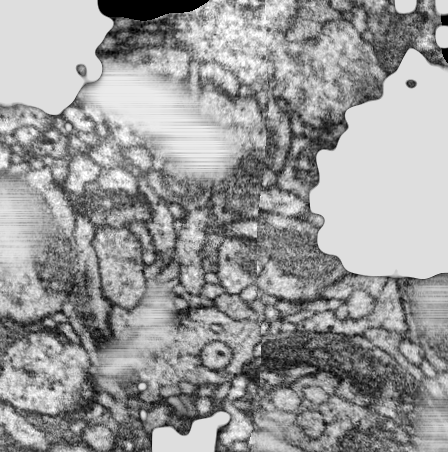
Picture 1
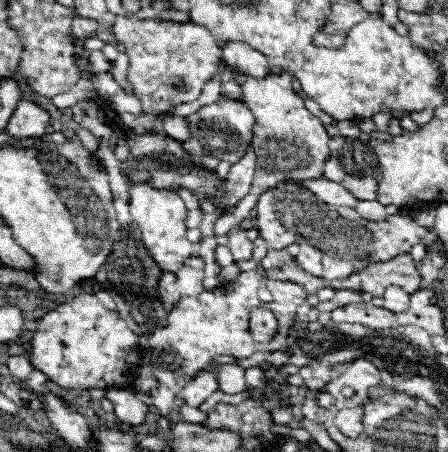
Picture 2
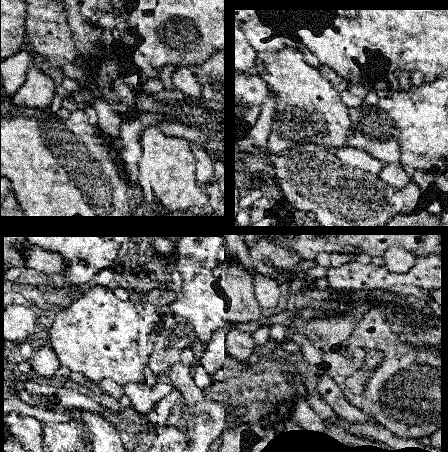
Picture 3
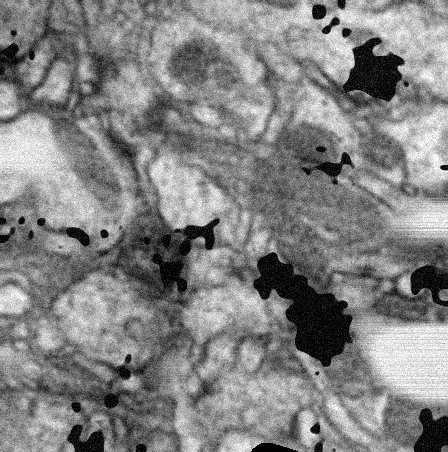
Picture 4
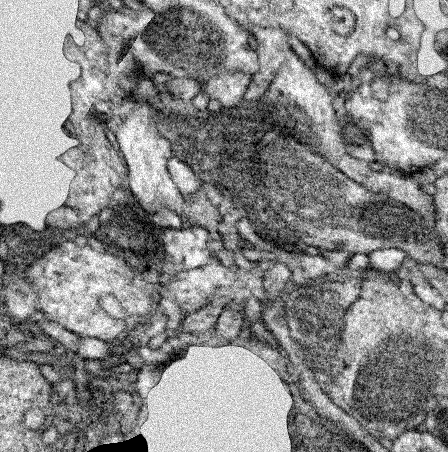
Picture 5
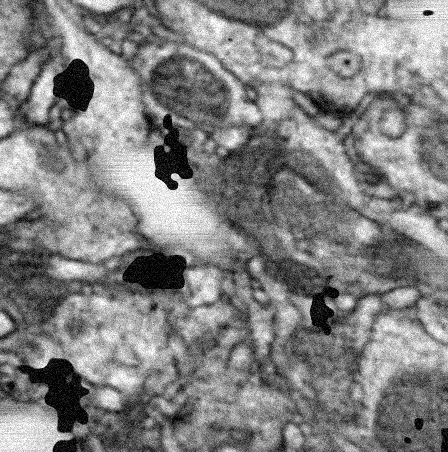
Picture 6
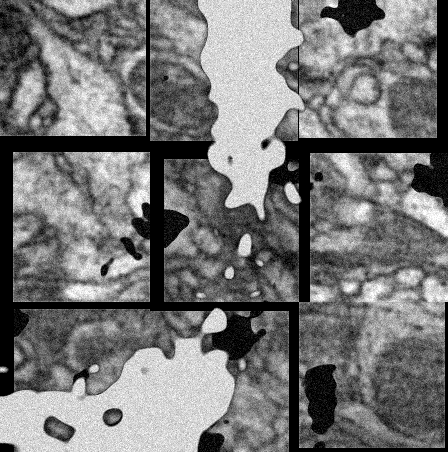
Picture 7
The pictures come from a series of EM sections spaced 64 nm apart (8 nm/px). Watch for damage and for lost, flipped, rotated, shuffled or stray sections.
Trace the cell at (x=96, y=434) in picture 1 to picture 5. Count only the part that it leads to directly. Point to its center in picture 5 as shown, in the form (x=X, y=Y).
(x=95, y=349)

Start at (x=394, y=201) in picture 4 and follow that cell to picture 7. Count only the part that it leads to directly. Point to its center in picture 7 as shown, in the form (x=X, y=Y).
(x=417, y=204)

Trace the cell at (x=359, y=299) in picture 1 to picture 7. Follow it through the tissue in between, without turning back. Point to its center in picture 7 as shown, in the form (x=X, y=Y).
(x=411, y=278)

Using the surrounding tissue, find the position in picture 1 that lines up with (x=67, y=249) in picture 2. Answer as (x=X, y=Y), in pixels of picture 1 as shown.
(x=28, y=282)

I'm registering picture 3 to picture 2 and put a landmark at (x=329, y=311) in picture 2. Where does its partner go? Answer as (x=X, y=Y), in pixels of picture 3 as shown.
(x=332, y=274)

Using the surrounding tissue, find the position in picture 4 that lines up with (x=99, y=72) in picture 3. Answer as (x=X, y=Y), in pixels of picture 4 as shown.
(x=116, y=77)

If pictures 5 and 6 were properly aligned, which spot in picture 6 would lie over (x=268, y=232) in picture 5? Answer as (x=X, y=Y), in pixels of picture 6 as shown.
(x=279, y=272)

